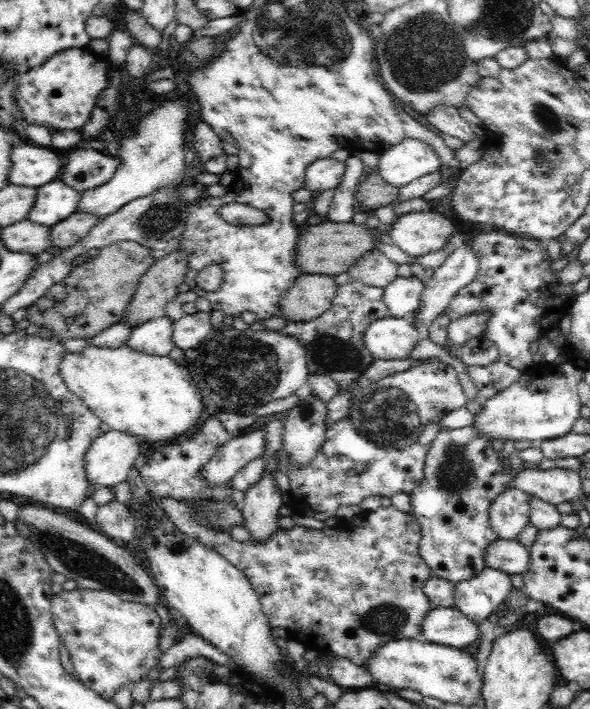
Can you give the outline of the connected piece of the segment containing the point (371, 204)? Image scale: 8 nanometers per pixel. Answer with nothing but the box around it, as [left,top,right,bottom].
[354,172,398,213]

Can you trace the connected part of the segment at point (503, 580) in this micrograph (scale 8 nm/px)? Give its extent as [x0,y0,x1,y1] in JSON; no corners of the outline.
[452,567,510,624]

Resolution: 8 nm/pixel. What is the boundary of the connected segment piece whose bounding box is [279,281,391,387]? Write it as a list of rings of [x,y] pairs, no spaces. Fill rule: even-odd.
[[[348,282],[337,288],[336,297],[327,312],[308,322],[289,322],[279,332],[296,337],[303,344],[309,372],[326,374],[338,385],[348,387],[374,359],[364,347],[364,330],[379,319],[391,317],[382,296],[382,288]]]

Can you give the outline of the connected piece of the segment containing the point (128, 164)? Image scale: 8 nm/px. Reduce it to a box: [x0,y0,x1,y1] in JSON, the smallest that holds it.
[76,100,190,220]

